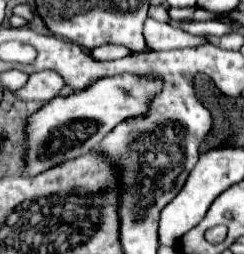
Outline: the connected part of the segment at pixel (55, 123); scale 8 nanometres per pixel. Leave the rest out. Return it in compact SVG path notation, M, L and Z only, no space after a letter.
M119 74L113 78L101 78L93 86L75 92L67 98L53 98L47 106L43 106L29 118L27 174L35 176L65 160L73 160L77 156L87 154L105 138L105 134L109 134L109 130L113 130L113 126L117 126L117 122L147 114L149 98L155 92L161 92L161 78L137 78L131 74Z

